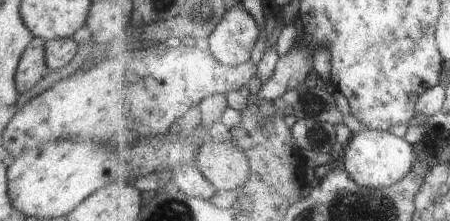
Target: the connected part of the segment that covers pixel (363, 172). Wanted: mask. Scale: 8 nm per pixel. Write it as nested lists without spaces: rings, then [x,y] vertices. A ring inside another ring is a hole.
[[[362,129],[352,136],[345,149],[344,167],[360,184],[371,188],[390,188],[409,176],[416,165],[418,154],[405,136],[386,130]]]

